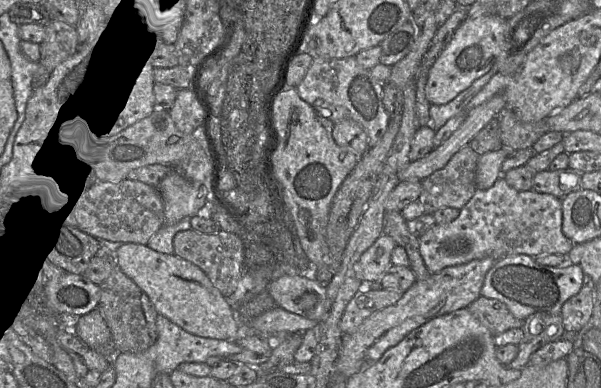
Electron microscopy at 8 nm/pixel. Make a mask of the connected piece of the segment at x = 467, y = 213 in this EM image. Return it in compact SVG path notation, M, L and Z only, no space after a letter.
M500 177L487 189L477 189L468 203L461 208L459 216L447 224L436 224L419 238L420 254L431 274L440 272L446 267L457 266L472 260L483 258L503 259L513 255L568 255L574 242L562 231L562 199L551 194L538 193L534 190L517 191Z

